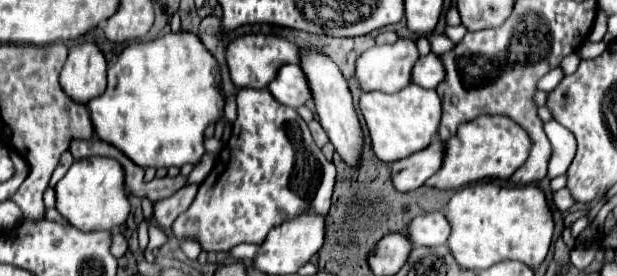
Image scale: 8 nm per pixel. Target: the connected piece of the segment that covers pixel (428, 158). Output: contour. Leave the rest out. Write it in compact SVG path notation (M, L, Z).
M436 138L422 152L414 152L408 158L392 164L392 180L400 192L416 190L430 176L434 176L434 172L438 172L442 166L442 142L444 140Z

